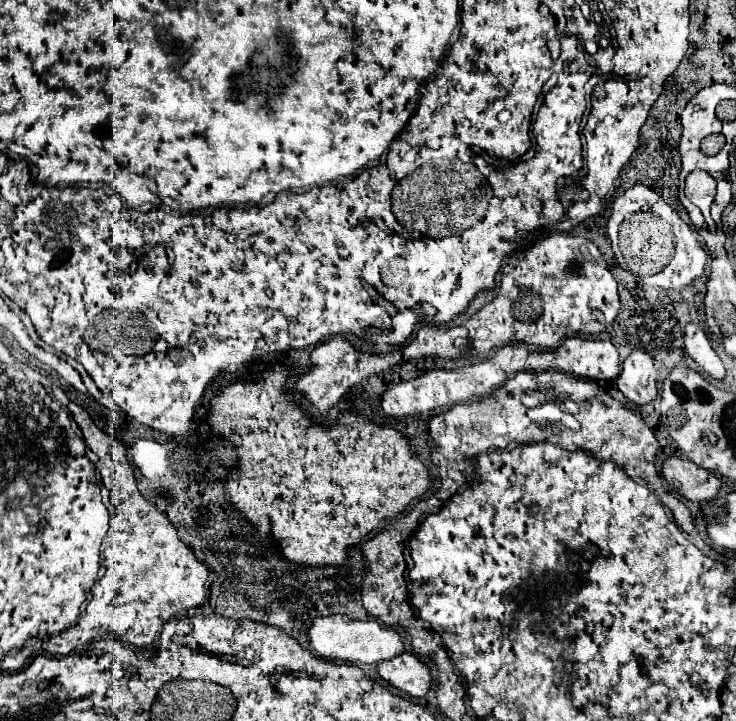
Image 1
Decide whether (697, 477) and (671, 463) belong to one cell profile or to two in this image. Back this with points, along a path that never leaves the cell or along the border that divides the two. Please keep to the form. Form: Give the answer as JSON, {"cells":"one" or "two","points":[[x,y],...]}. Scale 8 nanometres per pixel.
{"cells":"one","points":[[684,475]]}

